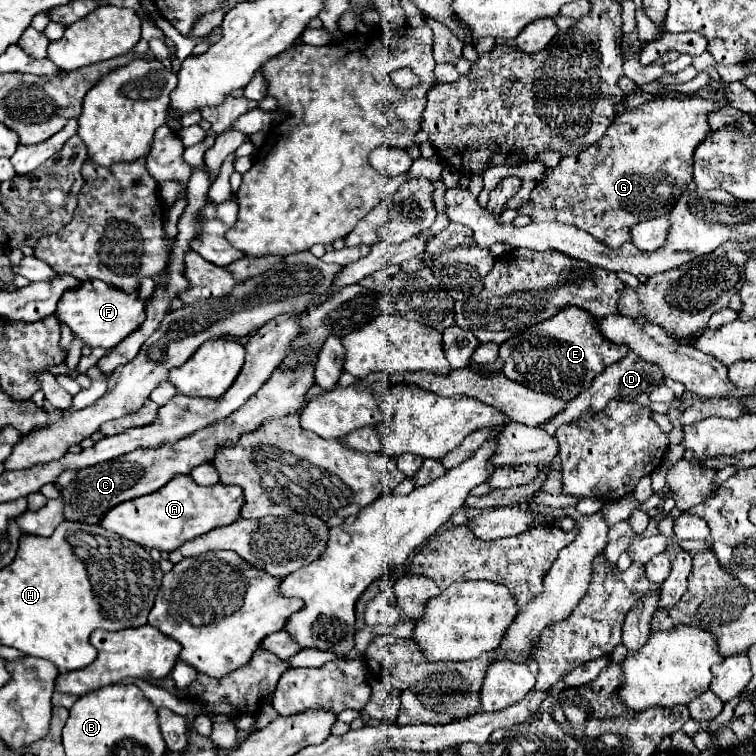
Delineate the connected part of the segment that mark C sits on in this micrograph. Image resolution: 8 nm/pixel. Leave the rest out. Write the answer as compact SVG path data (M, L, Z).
M314 363L300 365L300 369L278 367L272 373L272 377L240 409L230 413L230 417L226 417L224 421L216 421L176 441L174 445L158 445L156 449L136 449L112 461L104 461L100 465L80 469L76 479L70 481L66 487L62 487L64 519L80 521L80 523L100 523L100 519L118 503L154 493L160 487L164 487L174 475L180 473L188 475L196 465L212 463L216 449L224 445L234 445L242 433L252 433L252 429L258 429L266 419L280 419L292 413L300 413L304 397L312 385L314 385Z

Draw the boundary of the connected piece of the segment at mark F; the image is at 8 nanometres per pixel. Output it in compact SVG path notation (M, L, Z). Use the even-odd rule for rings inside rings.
M98 279L82 283L78 289L64 293L58 301L56 315L60 321L68 323L74 335L78 335L90 347L114 347L124 337L134 333L146 319L146 303L138 291L124 293L112 285L106 285Z

